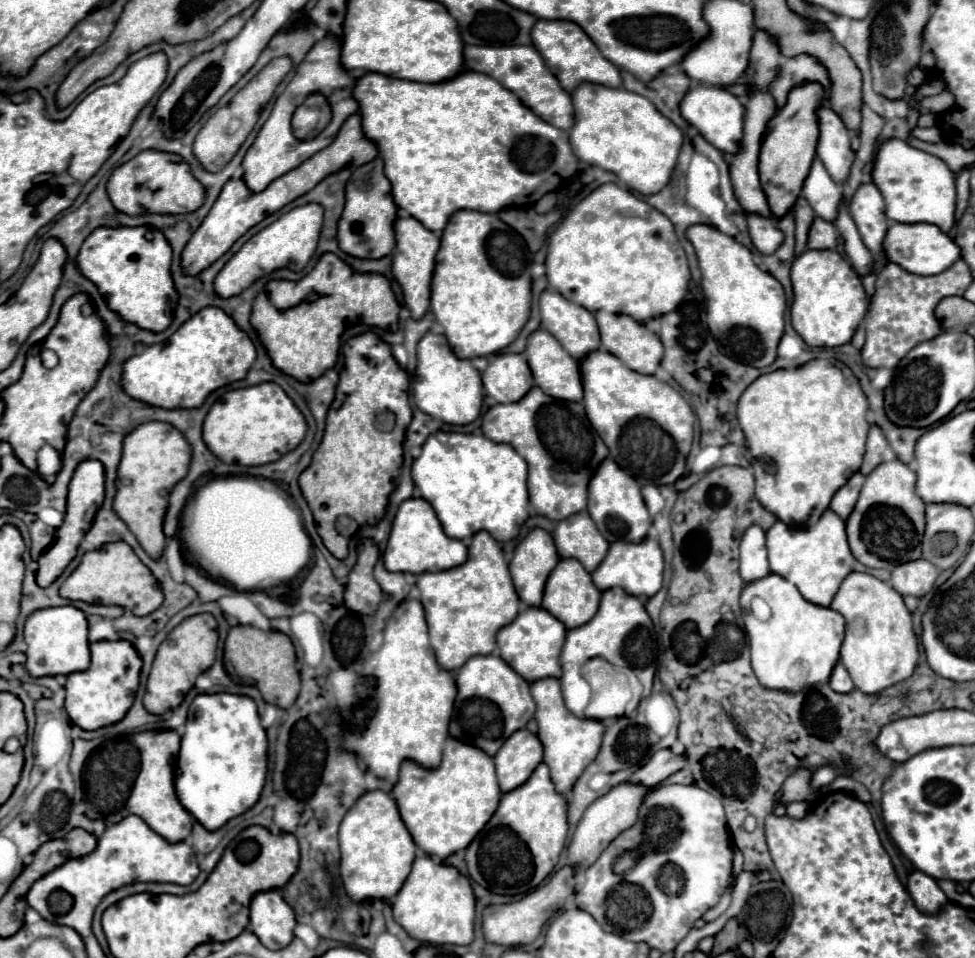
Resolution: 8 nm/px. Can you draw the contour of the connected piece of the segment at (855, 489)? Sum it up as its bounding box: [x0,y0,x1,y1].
[831,473,865,521]

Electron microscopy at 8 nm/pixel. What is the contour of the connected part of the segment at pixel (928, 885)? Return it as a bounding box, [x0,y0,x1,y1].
[907,871,947,913]

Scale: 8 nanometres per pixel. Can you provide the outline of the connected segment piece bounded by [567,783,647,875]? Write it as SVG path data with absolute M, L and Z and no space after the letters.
M621 783L617 787L613 787L607 795L599 797L595 803L589 805L589 809L585 811L583 819L579 821L579 827L571 839L567 857L569 857L569 865L573 867L573 873L579 875L581 871L585 871L587 867L591 867L591 863L595 863L595 859L599 859L599 855L609 847L609 843L627 827L631 827L637 821L637 813L639 813L639 805L643 801L643 797L647 795L647 789L641 785L633 785L633 783Z

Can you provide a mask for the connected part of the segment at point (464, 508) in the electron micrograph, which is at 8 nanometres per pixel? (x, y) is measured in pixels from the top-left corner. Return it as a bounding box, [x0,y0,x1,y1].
[413,433,529,543]

